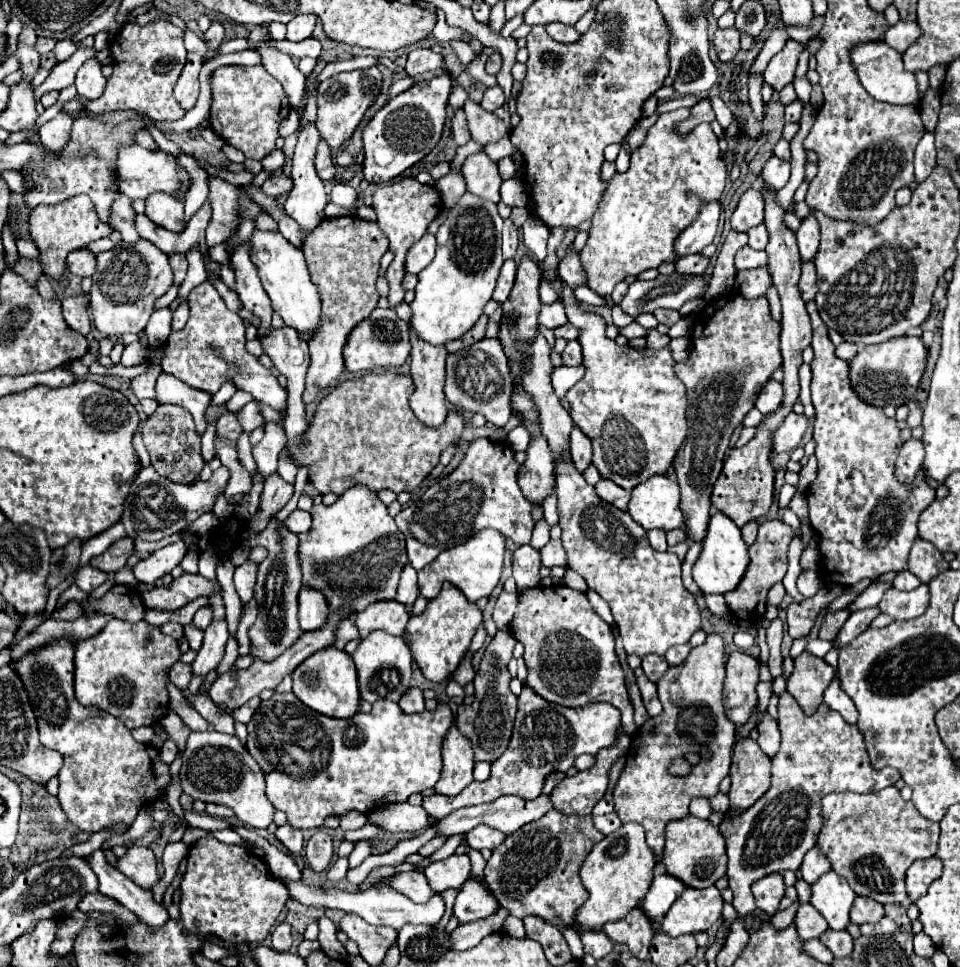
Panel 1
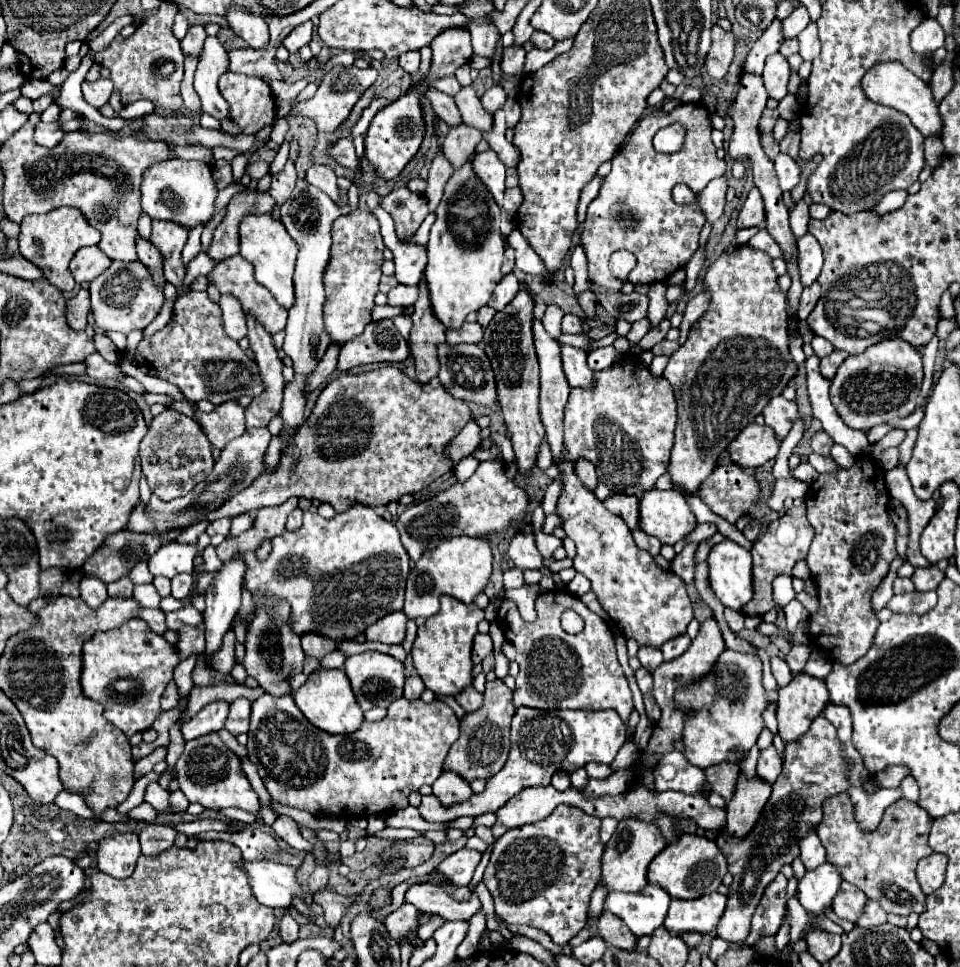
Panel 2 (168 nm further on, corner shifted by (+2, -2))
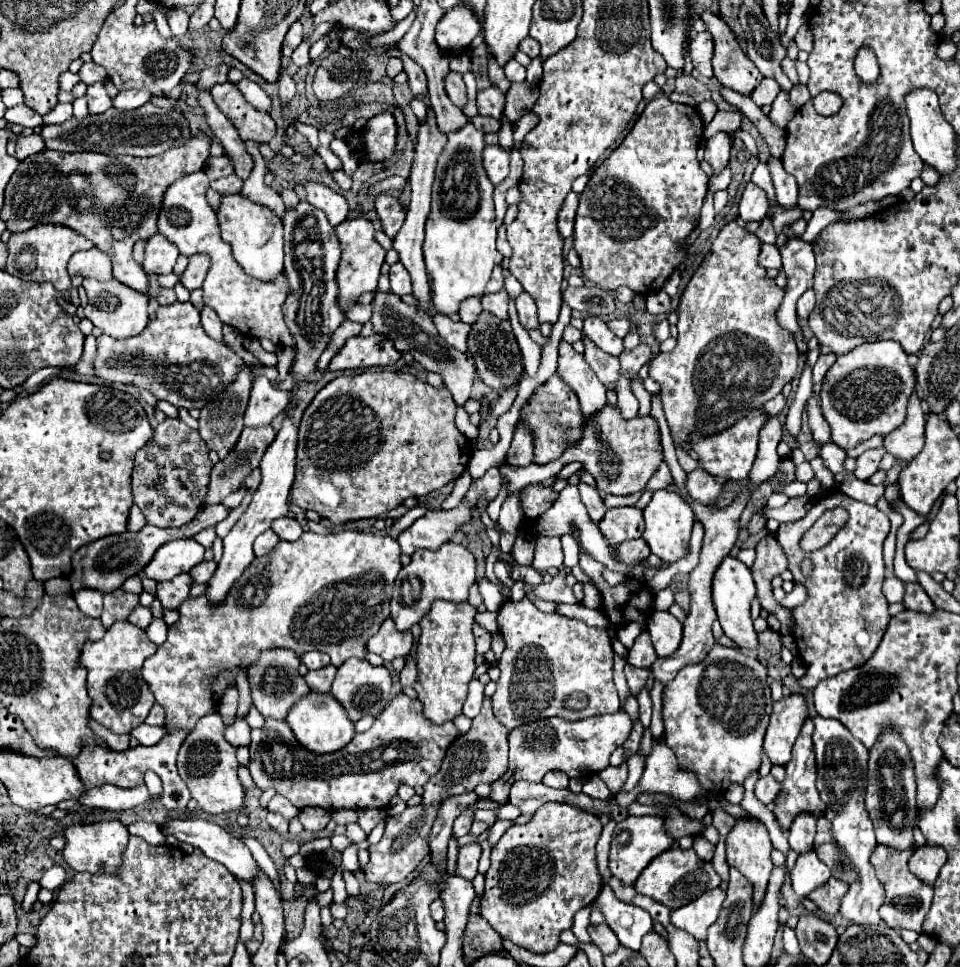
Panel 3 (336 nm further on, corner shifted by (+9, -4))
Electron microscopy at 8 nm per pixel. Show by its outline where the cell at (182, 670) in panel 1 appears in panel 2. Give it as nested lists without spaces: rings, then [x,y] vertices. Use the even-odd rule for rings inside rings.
[[[171,682],[171,684],[165,688],[165,692],[163,692],[163,698],[161,698],[161,710],[163,710],[163,712],[167,712],[167,710],[175,708],[175,706],[177,706],[177,702],[179,702],[177,686],[175,686],[175,682]]]

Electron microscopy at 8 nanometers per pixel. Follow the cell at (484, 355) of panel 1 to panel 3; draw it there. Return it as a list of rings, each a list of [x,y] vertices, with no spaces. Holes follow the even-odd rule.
[[[376,292],[372,324],[374,324],[374,330],[388,336],[400,352],[410,350],[414,354],[416,362],[420,362],[426,370],[440,374],[444,380],[444,386],[452,392],[458,406],[462,406],[470,398],[474,378],[476,378],[476,364],[474,364],[472,356],[452,348],[446,340],[440,340],[440,334],[436,332],[436,326],[432,324],[432,320],[424,320],[424,316],[420,316],[420,312],[416,312],[414,306],[404,304],[392,292],[388,292],[388,294]]]

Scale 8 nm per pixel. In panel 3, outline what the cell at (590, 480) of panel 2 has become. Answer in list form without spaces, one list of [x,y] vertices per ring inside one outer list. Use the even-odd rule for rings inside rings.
[[[578,482],[578,488],[580,488],[580,496],[582,496],[582,502],[590,514],[590,518],[594,522],[600,522],[604,512],[606,512],[606,506],[596,490],[596,486],[590,486],[590,484],[584,484],[584,482]]]

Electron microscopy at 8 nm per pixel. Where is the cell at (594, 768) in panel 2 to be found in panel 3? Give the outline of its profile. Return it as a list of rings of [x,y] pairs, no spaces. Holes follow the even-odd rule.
[[[624,760],[620,766],[608,766],[608,768],[604,768],[604,772],[596,772],[596,774],[606,782],[606,786],[610,788],[610,792],[616,794],[622,788],[622,784],[626,782],[628,764]]]

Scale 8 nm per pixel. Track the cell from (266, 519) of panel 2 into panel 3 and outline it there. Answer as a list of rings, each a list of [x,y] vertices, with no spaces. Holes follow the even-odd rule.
[[[270,528],[270,530],[266,530],[266,532],[262,532],[258,538],[256,538],[256,542],[254,542],[254,554],[256,556],[264,556],[264,554],[268,554],[276,544],[278,544],[278,534]]]

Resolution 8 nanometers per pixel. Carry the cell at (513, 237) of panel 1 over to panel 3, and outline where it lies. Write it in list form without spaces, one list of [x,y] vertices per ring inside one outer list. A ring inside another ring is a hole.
[[[496,264],[494,272],[492,272],[492,278],[490,278],[490,282],[488,282],[488,288],[486,288],[486,292],[498,292],[498,290],[502,288],[502,284],[504,284],[502,266],[500,266],[500,264]]]

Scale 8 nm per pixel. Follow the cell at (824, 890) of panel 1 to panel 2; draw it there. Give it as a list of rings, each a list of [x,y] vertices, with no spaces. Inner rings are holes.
[[[825,862],[823,866],[805,872],[805,876],[799,880],[799,902],[809,914],[823,914],[823,910],[831,906],[831,900],[837,894],[839,884],[839,872],[833,864]]]

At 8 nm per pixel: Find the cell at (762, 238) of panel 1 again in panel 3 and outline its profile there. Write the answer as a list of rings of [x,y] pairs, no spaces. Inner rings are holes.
[[[762,244],[762,248],[760,248],[760,266],[764,266],[764,268],[782,268],[780,252],[774,244]]]

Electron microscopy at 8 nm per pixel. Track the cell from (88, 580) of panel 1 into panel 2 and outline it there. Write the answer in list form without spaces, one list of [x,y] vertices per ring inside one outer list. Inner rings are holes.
[[[85,576],[81,580],[81,598],[89,608],[99,608],[107,600],[107,588],[99,578]]]

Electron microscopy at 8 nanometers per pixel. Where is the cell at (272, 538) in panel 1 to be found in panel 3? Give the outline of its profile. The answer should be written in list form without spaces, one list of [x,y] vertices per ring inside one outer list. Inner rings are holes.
[[[288,648],[264,650],[264,652],[260,652],[260,658],[254,664],[250,664],[248,680],[250,680],[252,700],[264,718],[286,718],[292,704],[300,696],[310,692],[310,688],[306,686],[304,678],[298,672],[298,666],[300,666],[300,660],[298,660],[296,652],[292,652]]]

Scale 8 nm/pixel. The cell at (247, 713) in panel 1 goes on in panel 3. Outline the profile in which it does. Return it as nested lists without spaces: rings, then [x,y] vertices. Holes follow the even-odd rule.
[[[236,716],[232,724],[226,724],[224,738],[234,746],[248,746],[250,744],[250,726],[244,718]]]

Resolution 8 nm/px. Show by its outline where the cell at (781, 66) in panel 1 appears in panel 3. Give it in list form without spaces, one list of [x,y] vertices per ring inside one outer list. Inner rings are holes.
[[[764,78],[764,80],[754,88],[754,92],[752,92],[750,98],[752,98],[758,106],[764,106],[764,104],[772,104],[774,98],[778,96],[778,92],[780,92],[780,86],[776,84],[776,80]]]

